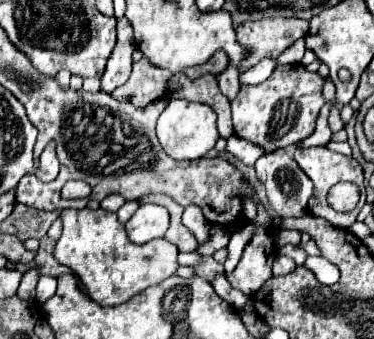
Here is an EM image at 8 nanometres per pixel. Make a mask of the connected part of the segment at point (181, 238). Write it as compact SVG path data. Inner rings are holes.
M147 194L147 196L141 196L137 202L145 204L145 202L155 202L155 204L161 204L169 210L170 226L167 230L164 238L169 242L177 246L179 252L193 252L197 248L197 240L195 236L181 224L181 214L183 214L183 206L179 206L177 202L173 202L169 196L163 196L163 194Z

